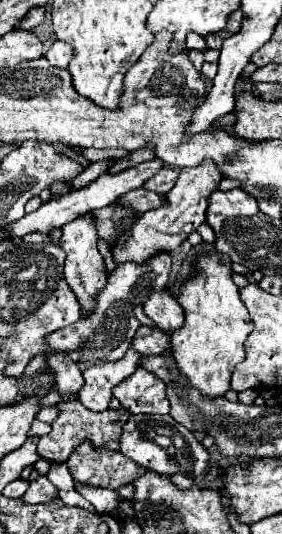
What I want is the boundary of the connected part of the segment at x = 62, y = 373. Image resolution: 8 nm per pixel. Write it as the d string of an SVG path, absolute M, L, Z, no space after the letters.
M53 354L53 356L49 358L49 366L51 366L53 372L55 372L57 390L59 390L59 394L63 396L61 402L71 400L71 398L75 400L75 398L77 398L77 392L81 390L81 384L85 384L79 368L75 368L75 366L71 364L71 360L65 358L63 354L57 354L57 356Z

